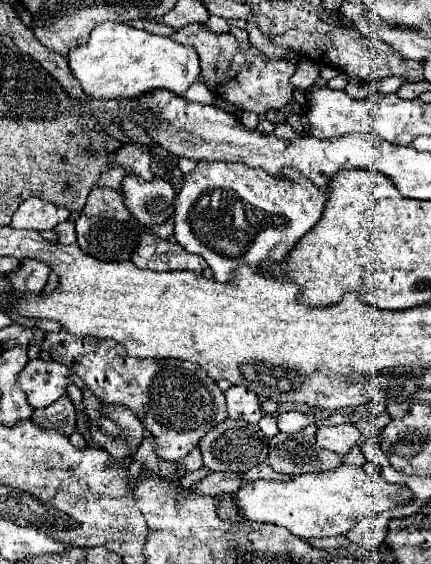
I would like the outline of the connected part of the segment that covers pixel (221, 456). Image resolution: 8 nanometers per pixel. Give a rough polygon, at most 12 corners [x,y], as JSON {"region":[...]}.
{"region":[[225,419],[201,439],[209,471],[245,473],[269,453],[257,425]]}

